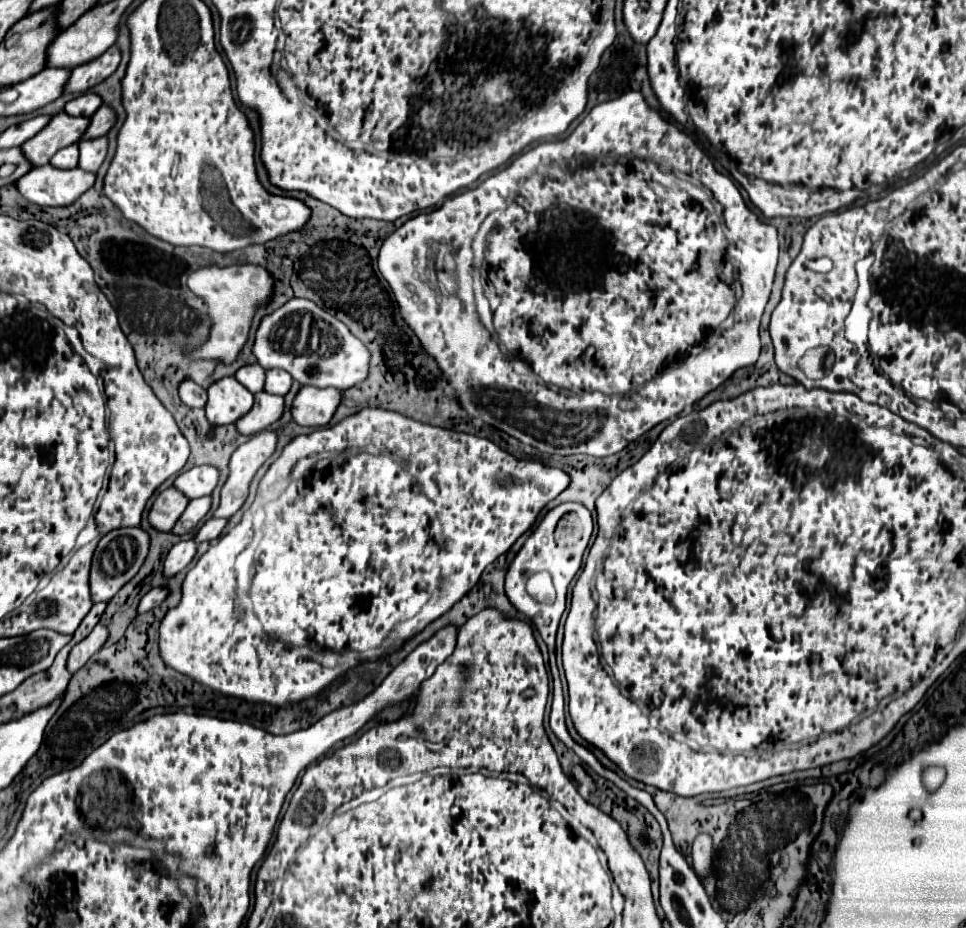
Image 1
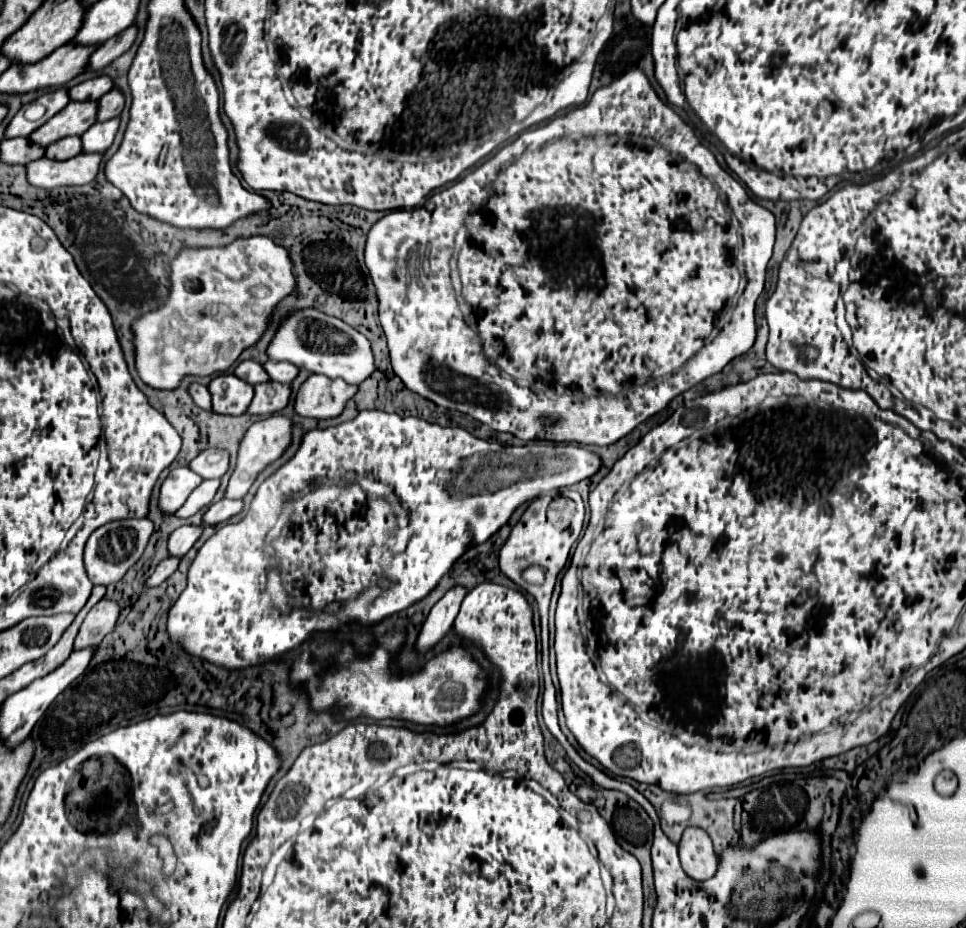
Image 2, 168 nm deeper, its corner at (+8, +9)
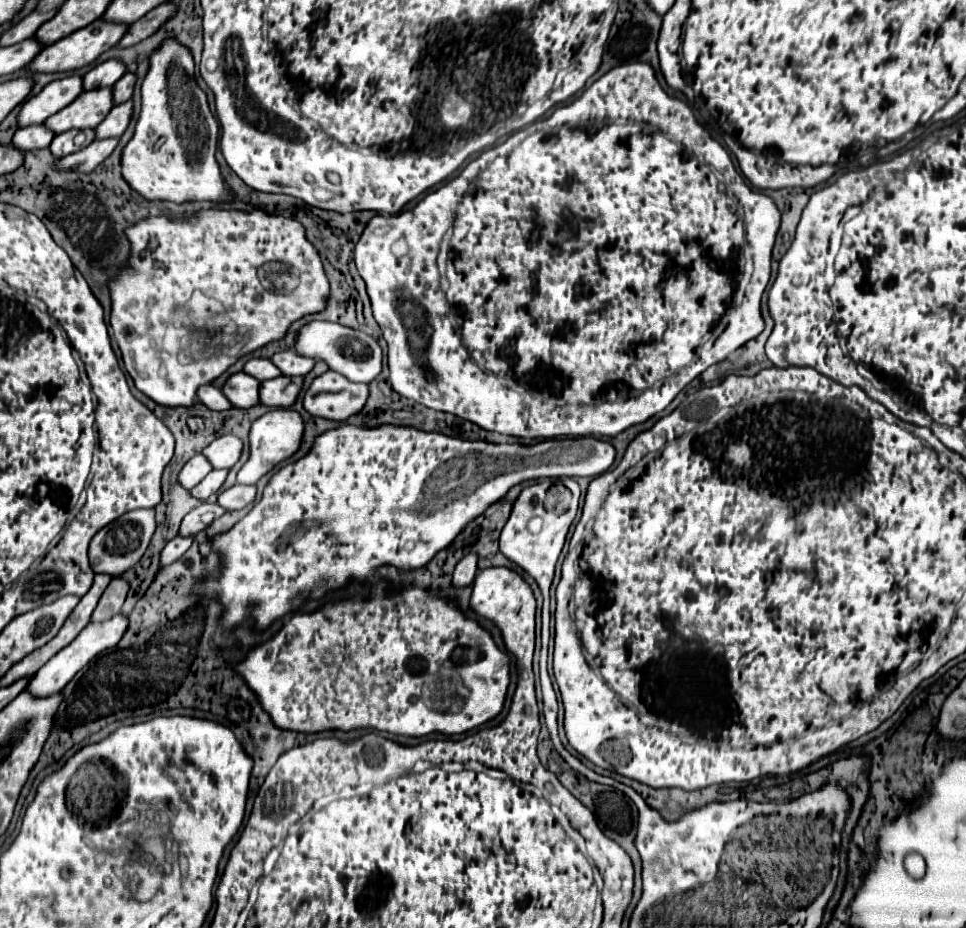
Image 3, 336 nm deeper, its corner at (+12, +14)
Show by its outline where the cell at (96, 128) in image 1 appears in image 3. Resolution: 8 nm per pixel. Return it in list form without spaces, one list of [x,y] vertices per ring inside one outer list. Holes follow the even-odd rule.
[[[125,73],[125,77],[115,83],[115,87],[113,87],[113,99],[115,99],[117,105],[123,103],[123,101],[127,101],[127,99],[131,99],[135,81],[137,81],[135,73]]]

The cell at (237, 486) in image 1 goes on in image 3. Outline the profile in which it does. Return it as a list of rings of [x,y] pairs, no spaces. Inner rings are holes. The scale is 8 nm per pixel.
[[[275,409],[265,413],[263,417],[259,417],[253,425],[251,425],[251,433],[249,433],[249,441],[251,441],[251,457],[249,461],[241,467],[241,471],[237,473],[237,483],[243,485],[253,485],[257,483],[265,473],[269,473],[275,465],[279,465],[281,461],[289,459],[301,445],[303,441],[303,419],[297,411],[293,409]]]

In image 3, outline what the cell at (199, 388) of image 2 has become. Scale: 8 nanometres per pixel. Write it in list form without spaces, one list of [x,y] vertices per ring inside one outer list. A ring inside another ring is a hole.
[[[203,385],[199,389],[199,401],[203,405],[207,405],[209,409],[215,409],[215,411],[225,411],[225,409],[231,409],[231,401],[223,395],[223,391],[219,391],[217,387],[213,385]]]

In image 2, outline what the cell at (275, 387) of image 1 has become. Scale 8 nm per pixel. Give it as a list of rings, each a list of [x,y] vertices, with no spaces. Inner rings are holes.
[[[273,360],[265,362],[263,368],[265,368],[265,372],[269,374],[271,380],[283,382],[283,384],[291,384],[291,380],[293,380],[293,378],[297,376],[297,372],[299,372],[299,368],[295,368],[295,366],[289,364],[289,362],[273,362]]]

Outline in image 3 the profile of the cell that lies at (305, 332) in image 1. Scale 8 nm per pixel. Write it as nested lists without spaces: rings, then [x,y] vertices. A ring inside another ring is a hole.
[[[311,321],[301,329],[295,351],[305,357],[323,359],[329,365],[329,369],[345,375],[349,381],[355,381],[355,383],[371,383],[381,373],[381,367],[383,367],[383,351],[379,343],[373,337],[361,331],[343,327],[339,323]]]

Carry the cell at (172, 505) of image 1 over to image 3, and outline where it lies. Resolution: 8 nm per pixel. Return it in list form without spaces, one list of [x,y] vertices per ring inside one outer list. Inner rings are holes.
[[[199,453],[199,455],[191,457],[191,459],[185,463],[185,467],[183,467],[181,473],[179,473],[179,483],[181,483],[185,489],[193,489],[201,479],[207,477],[207,473],[209,473],[211,469],[213,469],[211,463],[209,463],[205,457],[201,457],[201,453]]]

